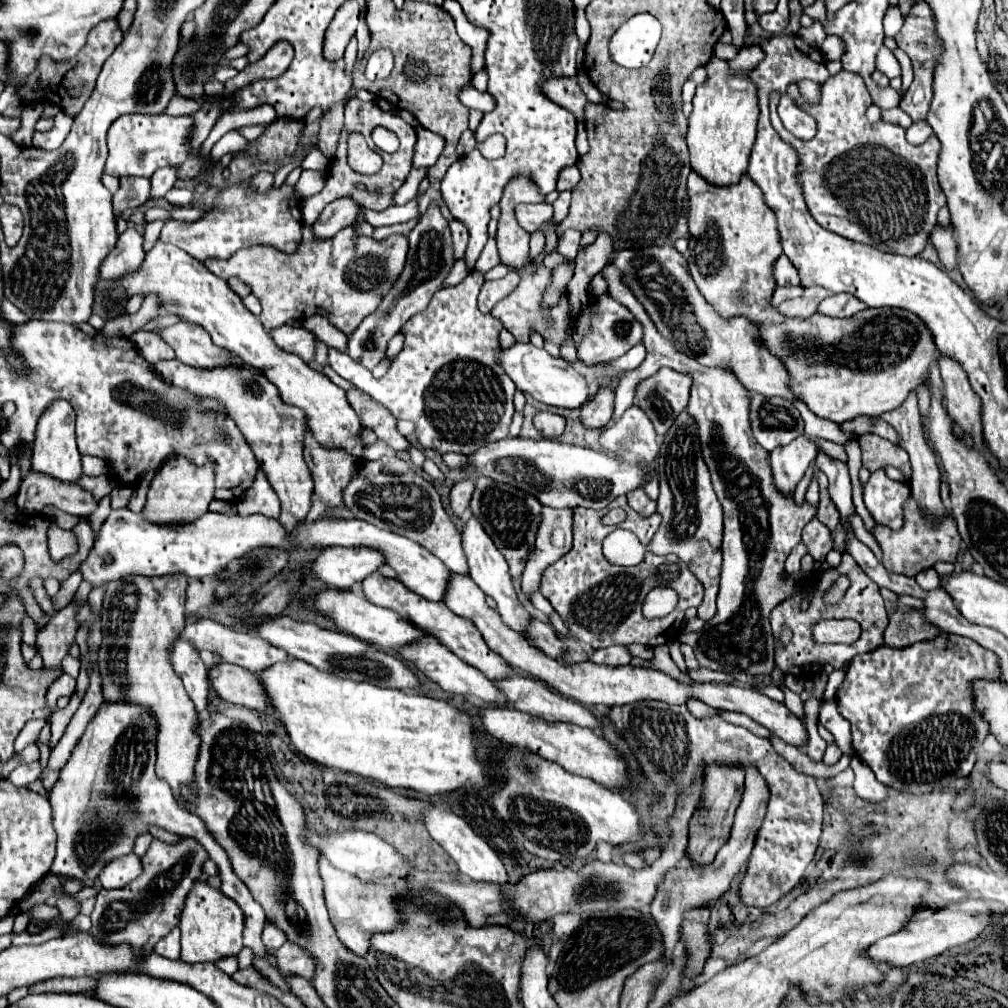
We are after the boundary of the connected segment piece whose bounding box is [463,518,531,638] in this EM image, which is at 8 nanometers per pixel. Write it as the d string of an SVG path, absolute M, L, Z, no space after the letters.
M471 518L471 520L467 522L467 528L465 528L465 532L463 532L463 548L465 548L465 554L467 554L467 562L469 562L469 570L471 570L469 574L471 574L473 582L475 582L487 596L491 596L491 598L497 602L495 610L499 612L499 616L503 618L503 622L505 622L511 630L515 630L515 632L519 632L523 638L527 638L527 630L529 630L529 624L531 624L531 614L523 608L523 604L521 604L519 598L517 598L517 592L515 592L515 588L513 588L513 580L511 580L511 576L509 576L509 566L507 566L505 558L503 558L501 552L495 548L493 540L485 534L485 530L483 530L483 526L477 522L477 518Z

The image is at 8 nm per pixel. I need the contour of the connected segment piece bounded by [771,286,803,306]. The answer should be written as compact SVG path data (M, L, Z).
M777 286L775 288L775 294L773 294L773 306L779 306L781 302L785 302L785 300L789 300L789 298L795 298L795 290L803 290L801 286Z

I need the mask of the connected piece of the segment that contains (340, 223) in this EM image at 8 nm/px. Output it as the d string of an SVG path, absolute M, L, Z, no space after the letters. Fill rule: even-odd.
M339 198L331 202L319 216L319 220L313 224L313 232L319 240L333 238L343 226L349 226L357 218L357 204L351 198Z

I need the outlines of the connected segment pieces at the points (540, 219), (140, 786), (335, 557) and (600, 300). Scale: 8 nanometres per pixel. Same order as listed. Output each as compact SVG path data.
M519 204L515 206L515 218L523 230L533 234L543 222L549 222L553 216L551 204Z
M105 702L99 708L95 718L87 724L85 734L77 742L67 766L61 770L59 782L55 784L55 788L49 794L49 802L51 802L51 810L53 810L53 826L55 826L55 834L57 834L57 854L55 854L51 872L55 876L59 876L61 880L97 878L99 870L107 862L111 862L119 856L125 856L133 850L135 838L139 834L145 834L149 824L157 824L157 826L165 828L167 832L173 832L179 836L191 836L191 838L199 840L205 846L209 858L217 862L219 878L223 880L221 892L227 898L231 898L233 902L237 902L237 906L243 910L243 916L245 916L243 946L253 952L253 968L259 970L263 974L263 978L267 978L267 982L271 982L273 986L279 986L279 990L291 990L287 980L265 958L265 946L261 942L261 932L267 922L267 916L265 916L263 908L255 902L249 888L233 874L225 850L207 832L203 820L199 820L195 814L179 808L167 782L157 778L157 774L155 774L155 754L157 754L155 742L157 742L157 726L155 726L155 718L151 718L151 710L143 710L143 706L139 706L135 702Z
M323 548L313 564L315 576L335 588L351 588L363 582L369 574L377 572L387 560L375 548Z
M589 288L587 292L589 292L591 322L589 322L589 330L581 338L581 344L577 346L577 358L581 364L595 368L629 352L643 338L643 326L633 318L633 314L623 304L615 302L607 292L603 292L601 296L591 296Z

